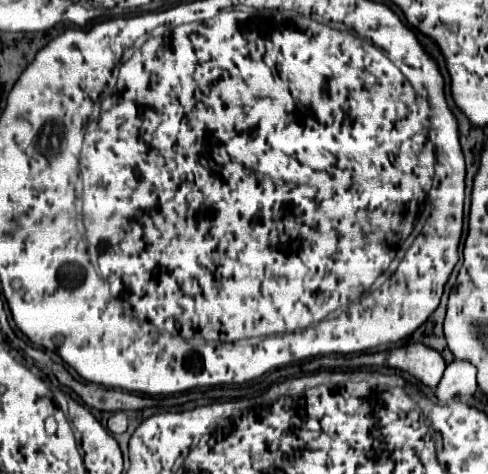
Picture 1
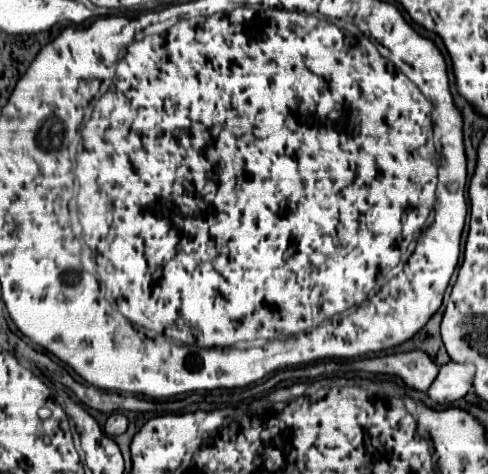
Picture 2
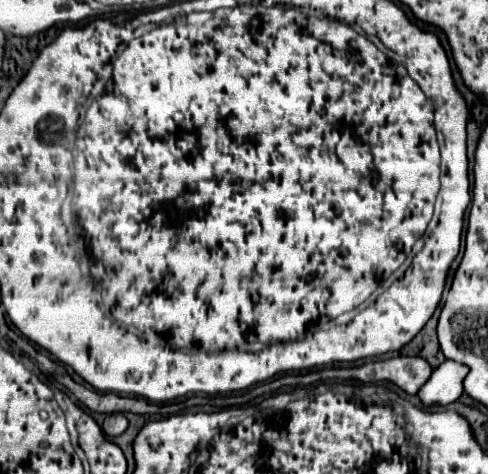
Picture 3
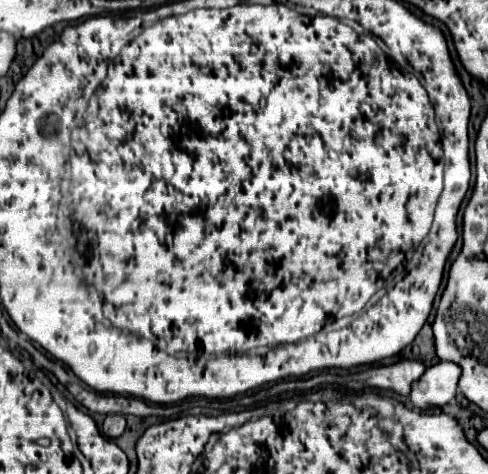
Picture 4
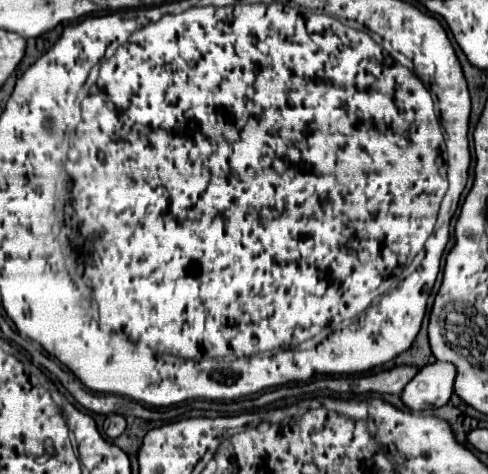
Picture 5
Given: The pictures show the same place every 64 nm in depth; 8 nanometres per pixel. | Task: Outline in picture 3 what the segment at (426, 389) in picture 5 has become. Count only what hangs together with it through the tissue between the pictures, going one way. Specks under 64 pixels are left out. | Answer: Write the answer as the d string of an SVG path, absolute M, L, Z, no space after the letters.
M446 360L444 364L440 364L428 384L424 384L424 388L418 392L422 404L450 404L450 402L456 402L462 392L464 392L464 378L468 374L468 366L464 364L458 364L458 362L452 362L452 360Z

